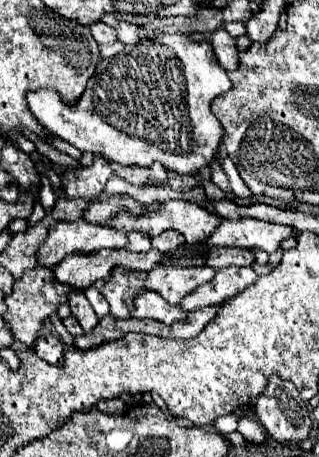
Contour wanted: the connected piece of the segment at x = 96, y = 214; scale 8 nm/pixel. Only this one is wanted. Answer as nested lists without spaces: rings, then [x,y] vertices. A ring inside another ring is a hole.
[[[112,196],[108,200],[104,200],[104,202],[90,204],[90,208],[86,208],[82,218],[86,222],[98,224],[98,222],[104,222],[108,218],[114,218],[114,214],[118,214],[120,210],[128,210],[132,214],[142,214],[144,208],[146,208],[144,204],[138,204],[136,200],[132,200],[128,196]]]

